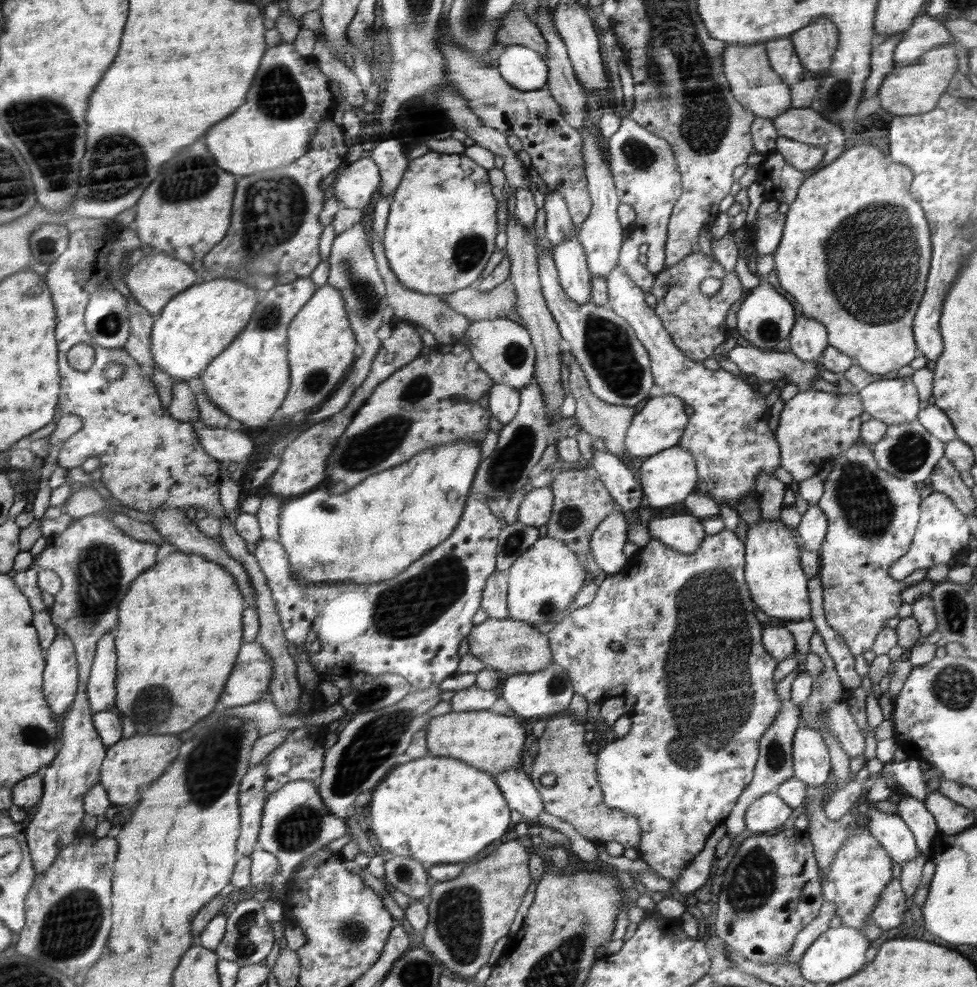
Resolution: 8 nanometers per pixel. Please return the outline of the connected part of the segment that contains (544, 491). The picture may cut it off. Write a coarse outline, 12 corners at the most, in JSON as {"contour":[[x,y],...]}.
{"contour":[[533,489],[517,522],[539,529],[551,521],[555,494]]}

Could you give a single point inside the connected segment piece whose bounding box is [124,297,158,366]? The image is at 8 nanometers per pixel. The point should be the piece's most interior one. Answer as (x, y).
(140, 345)

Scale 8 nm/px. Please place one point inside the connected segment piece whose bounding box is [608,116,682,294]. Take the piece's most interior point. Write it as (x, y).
(646, 175)

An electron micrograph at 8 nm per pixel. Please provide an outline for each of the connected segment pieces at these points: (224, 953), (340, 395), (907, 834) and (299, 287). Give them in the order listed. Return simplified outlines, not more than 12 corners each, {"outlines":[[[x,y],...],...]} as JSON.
{"outlines":[[[244,900],[216,952],[242,968],[274,946],[262,904]],[[362,221],[336,235],[327,283],[339,287],[360,358],[320,410],[272,444],[340,412],[370,372],[386,287]],[[867,805],[865,826],[902,864],[920,853],[898,815]],[[308,277],[263,295],[204,372],[205,393],[250,428],[288,388],[287,330]]]}

